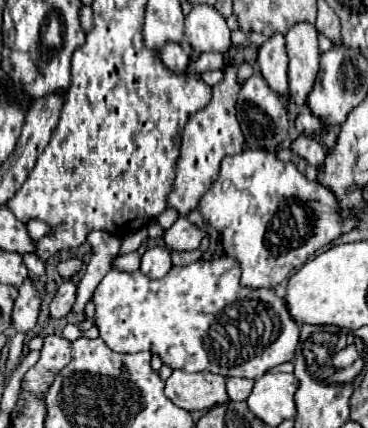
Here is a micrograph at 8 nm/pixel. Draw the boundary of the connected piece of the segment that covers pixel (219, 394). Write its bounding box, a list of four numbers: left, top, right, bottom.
[165,369,229,411]

